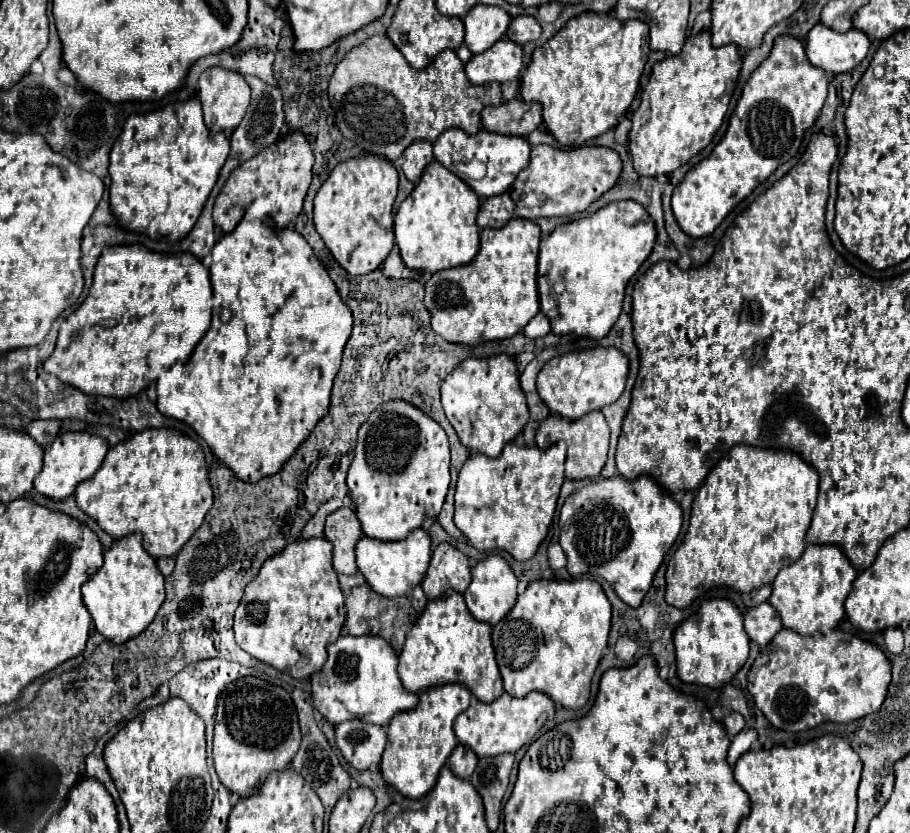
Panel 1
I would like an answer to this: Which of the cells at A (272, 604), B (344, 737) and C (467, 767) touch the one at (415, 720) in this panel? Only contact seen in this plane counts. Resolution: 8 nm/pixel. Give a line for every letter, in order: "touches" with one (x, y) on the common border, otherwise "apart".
A: apart
B: touches (384, 747)
C: touches (451, 753)

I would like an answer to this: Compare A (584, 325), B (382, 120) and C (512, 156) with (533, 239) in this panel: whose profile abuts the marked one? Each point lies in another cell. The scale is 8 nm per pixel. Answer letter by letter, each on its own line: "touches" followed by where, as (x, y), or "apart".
A: touches (537, 275)
B: apart
C: apart

